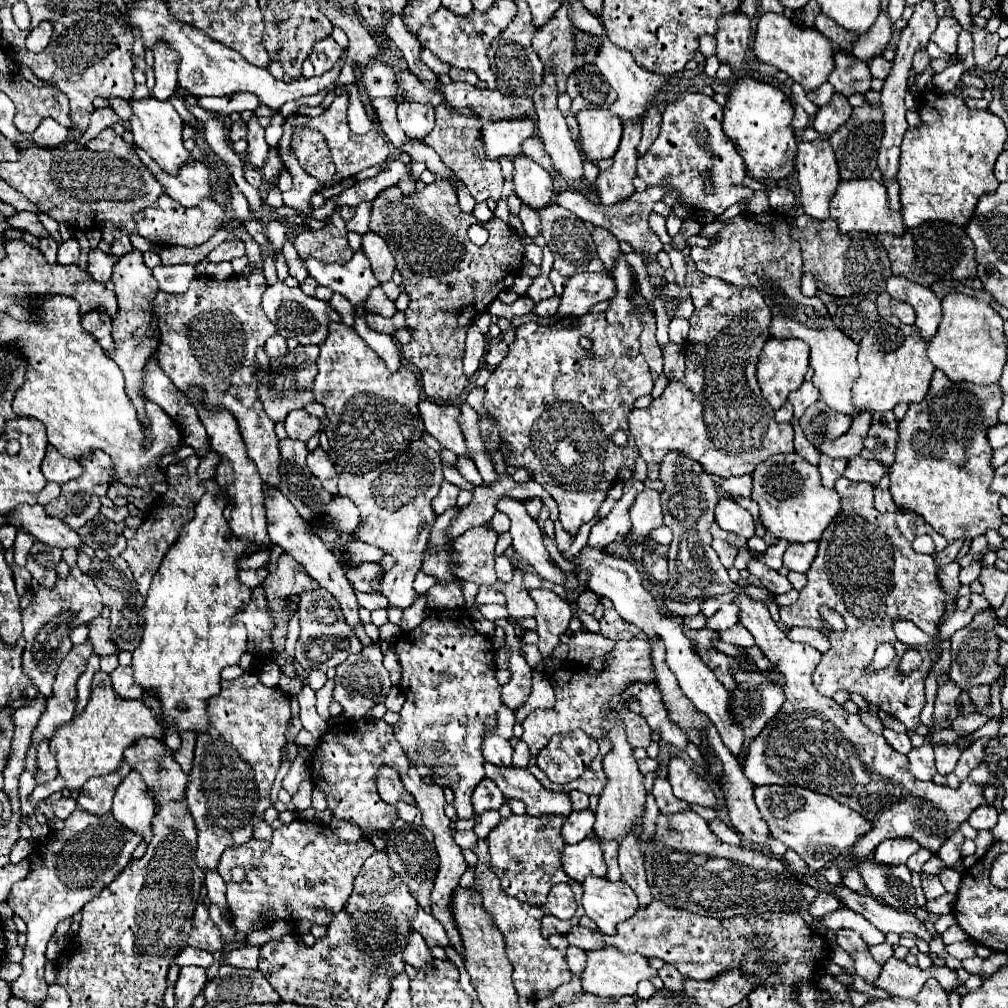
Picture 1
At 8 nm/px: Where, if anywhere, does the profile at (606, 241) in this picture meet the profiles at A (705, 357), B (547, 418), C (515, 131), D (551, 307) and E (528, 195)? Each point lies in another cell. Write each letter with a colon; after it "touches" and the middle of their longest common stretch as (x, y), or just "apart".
A: apart
B: touches (614, 261)
C: apart
D: apart
E: apart

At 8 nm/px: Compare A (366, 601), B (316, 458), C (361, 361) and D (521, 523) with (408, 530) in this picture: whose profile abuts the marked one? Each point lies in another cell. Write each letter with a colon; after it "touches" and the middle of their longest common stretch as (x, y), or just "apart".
A: touches (384, 597)
B: touches (337, 484)
C: touches (382, 463)
D: apart

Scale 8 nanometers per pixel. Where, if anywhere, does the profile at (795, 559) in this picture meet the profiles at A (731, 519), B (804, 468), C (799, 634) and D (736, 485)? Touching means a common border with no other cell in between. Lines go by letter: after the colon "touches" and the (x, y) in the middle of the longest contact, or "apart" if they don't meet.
A: apart
B: touches (804, 542)
C: apart
D: apart

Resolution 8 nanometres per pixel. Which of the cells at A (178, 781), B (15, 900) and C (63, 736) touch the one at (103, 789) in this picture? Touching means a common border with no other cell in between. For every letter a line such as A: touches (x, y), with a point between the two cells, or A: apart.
A: touches (128, 764)
B: touches (92, 813)
C: touches (101, 775)

